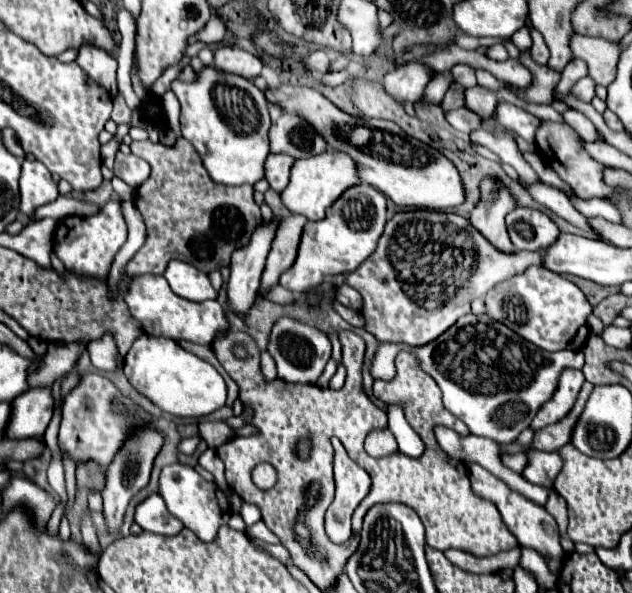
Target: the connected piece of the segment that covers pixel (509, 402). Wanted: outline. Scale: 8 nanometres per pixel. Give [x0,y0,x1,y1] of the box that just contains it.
[371,314,585,442]

